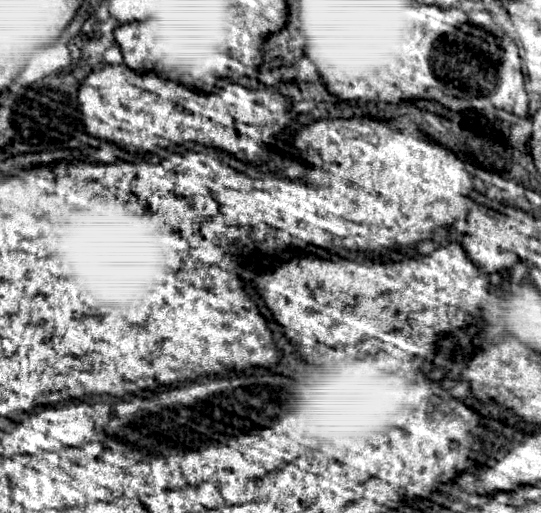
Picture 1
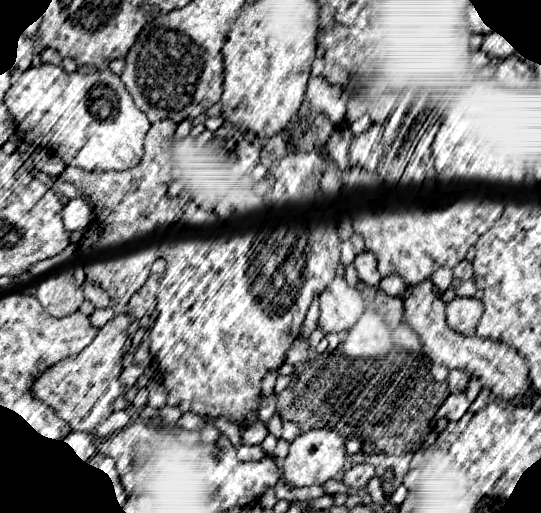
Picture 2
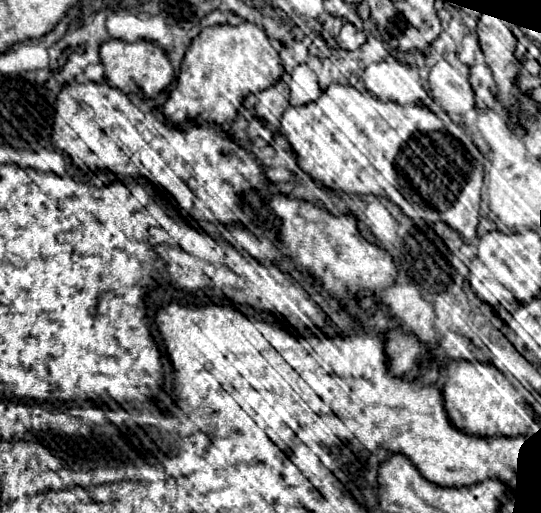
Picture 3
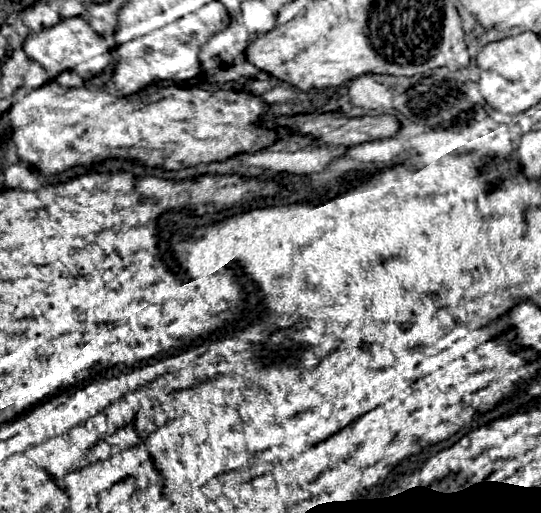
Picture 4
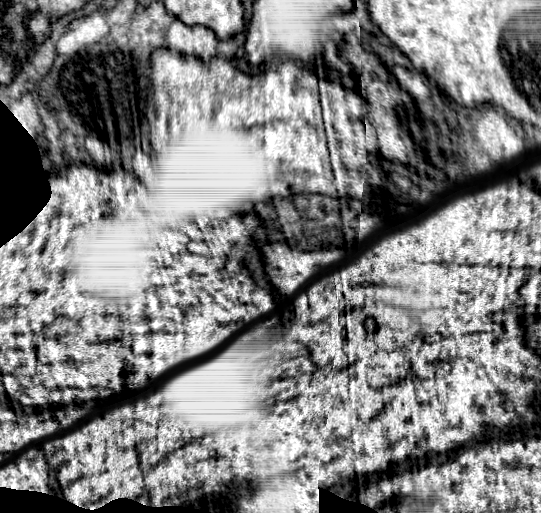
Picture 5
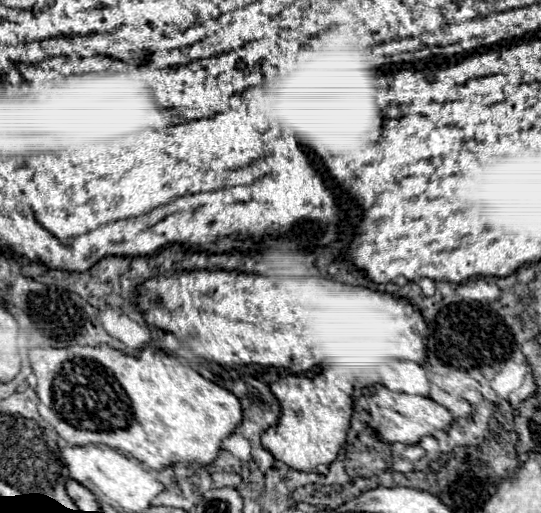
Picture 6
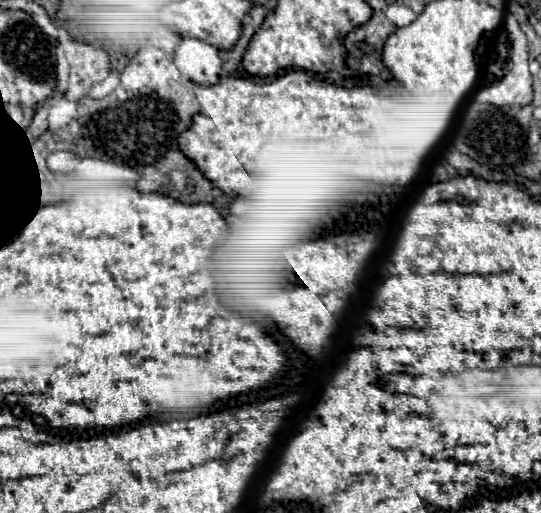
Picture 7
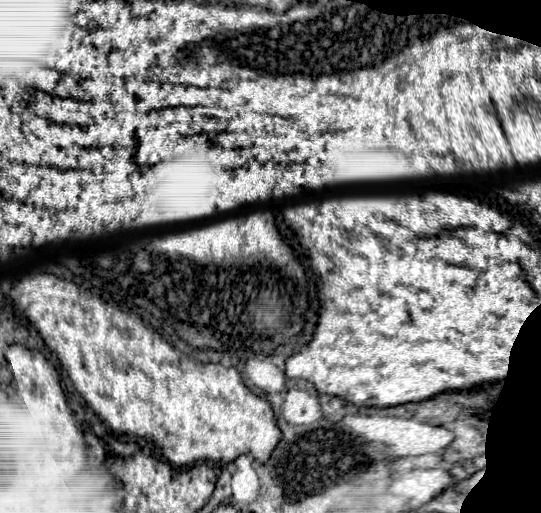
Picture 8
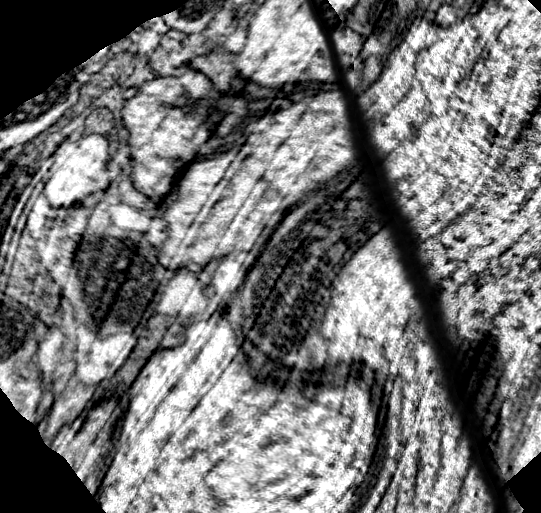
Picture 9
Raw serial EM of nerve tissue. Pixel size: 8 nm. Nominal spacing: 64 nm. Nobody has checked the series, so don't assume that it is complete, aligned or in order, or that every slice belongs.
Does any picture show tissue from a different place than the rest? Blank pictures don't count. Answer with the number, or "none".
2

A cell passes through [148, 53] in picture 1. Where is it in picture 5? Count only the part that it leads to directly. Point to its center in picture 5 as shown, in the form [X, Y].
[216, 4]

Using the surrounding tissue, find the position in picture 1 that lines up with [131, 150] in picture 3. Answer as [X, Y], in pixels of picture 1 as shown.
[173, 120]

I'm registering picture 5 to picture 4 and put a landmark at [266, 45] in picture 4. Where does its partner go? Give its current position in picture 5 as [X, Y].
[383, 3]

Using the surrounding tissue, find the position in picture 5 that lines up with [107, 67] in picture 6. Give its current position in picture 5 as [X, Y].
[442, 339]

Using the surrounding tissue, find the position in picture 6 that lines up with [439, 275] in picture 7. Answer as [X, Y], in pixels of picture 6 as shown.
[97, 177]

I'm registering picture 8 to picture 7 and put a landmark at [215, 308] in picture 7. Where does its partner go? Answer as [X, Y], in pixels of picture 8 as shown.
[308, 260]

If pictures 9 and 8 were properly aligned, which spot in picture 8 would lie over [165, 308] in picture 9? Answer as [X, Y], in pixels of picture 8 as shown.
[310, 416]

